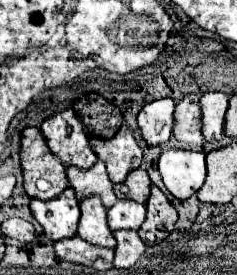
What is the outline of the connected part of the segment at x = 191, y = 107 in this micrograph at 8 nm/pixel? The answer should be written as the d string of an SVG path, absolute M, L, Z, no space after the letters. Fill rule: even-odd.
M185 95L175 109L175 125L173 137L189 147L203 145L203 131L201 131L201 105L199 95Z

